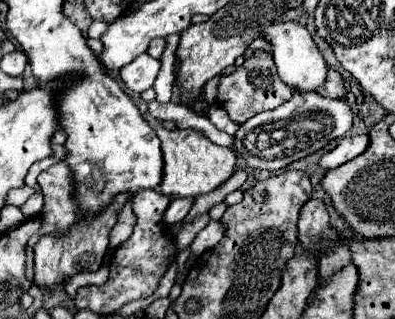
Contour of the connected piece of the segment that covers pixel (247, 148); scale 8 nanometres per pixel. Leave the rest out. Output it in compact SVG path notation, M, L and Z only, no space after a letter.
M295 91L285 105L273 111L257 113L249 121L245 121L235 135L233 151L247 163L247 167L279 171L285 165L323 149L329 141L343 137L351 129L351 125L353 111L347 99L331 99L319 93Z

